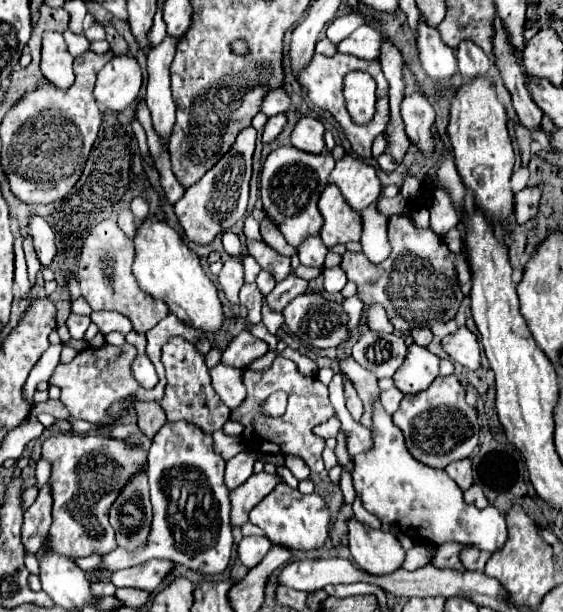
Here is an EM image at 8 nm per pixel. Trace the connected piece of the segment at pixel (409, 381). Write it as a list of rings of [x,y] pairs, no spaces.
[[[411,344],[393,380],[403,394],[417,394],[421,390],[427,390],[437,376],[439,376],[439,358],[425,346]]]

